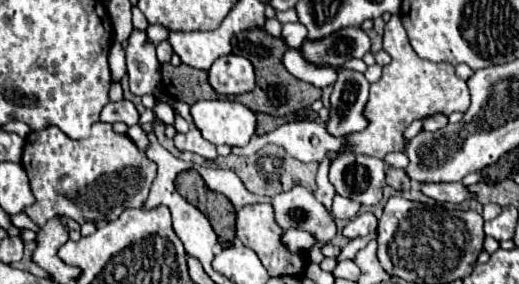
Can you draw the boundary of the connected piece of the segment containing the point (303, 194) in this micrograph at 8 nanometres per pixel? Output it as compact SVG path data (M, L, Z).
M297 185L287 193L275 195L271 199L271 205L275 209L275 221L279 227L305 229L317 237L317 245L309 253L309 259L313 263L321 263L323 261L323 255L319 251L321 245L337 233L335 221L327 213L323 203L317 201L309 189Z

